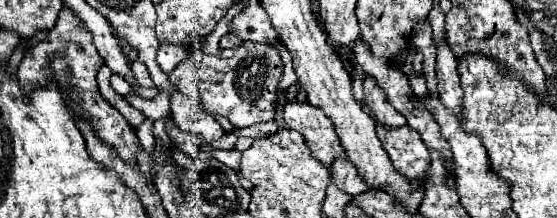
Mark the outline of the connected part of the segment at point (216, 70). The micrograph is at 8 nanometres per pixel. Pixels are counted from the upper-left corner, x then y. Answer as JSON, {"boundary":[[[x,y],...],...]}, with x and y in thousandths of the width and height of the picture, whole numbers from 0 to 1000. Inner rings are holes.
{"boundary":[[[440,188],[422,225],[415,271],[393,271],[368,252],[357,298],[354,399],[368,472],[368,509],[379,528],[408,537],[418,583],[451,583],[494,546],[501,362],[508,344],[508,280],[494,216],[479,197]]]}

